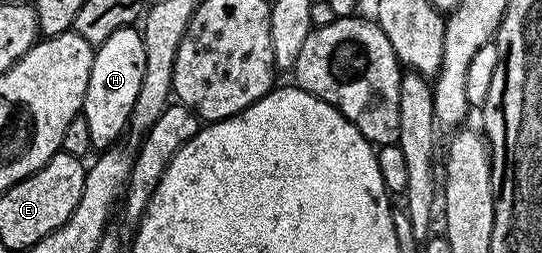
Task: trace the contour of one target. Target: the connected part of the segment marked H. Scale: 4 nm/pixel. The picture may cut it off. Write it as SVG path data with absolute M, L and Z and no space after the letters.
M136 26L115 29L107 41L96 44L83 108L94 148L108 149L114 146L120 140L117 138L121 130L129 127L129 114L133 111L135 97L139 97L144 72L145 37Z

